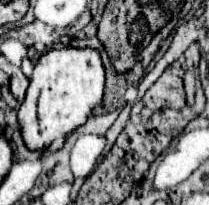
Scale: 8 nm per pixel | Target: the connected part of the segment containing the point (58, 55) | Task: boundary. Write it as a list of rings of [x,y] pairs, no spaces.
[[[60,48],[46,52],[34,66],[26,98],[18,110],[18,126],[28,150],[46,150],[62,136],[70,136],[86,124],[92,110],[102,102],[104,66],[92,48]]]

